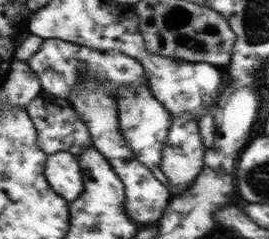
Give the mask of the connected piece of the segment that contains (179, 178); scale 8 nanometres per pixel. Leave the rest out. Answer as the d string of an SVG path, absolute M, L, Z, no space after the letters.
M189 114L172 118L168 129L160 169L170 184L171 193L182 193L199 175L204 166L206 145L199 133L198 120Z

